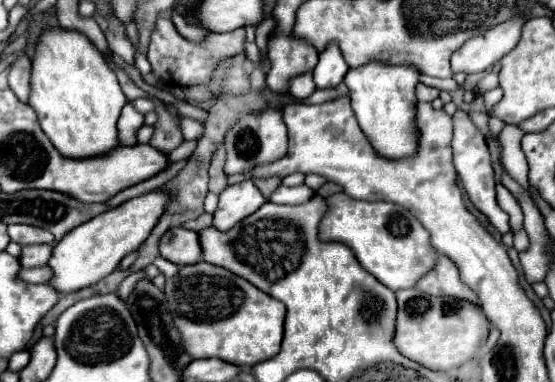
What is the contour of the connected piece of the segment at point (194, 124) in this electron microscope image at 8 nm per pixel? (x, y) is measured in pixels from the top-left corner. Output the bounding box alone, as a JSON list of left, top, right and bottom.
[180,117,204,140]

